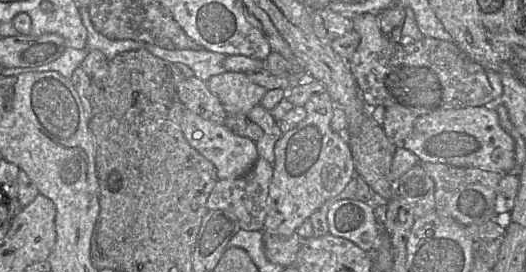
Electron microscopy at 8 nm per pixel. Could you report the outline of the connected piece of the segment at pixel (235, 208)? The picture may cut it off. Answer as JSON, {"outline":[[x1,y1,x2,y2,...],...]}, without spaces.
{"outline":[[259,157,254,165,237,178,219,179,211,191,207,208,209,210,226,210,238,219,241,229,247,231,263,231,268,212,269,186,273,177,273,164]]}

